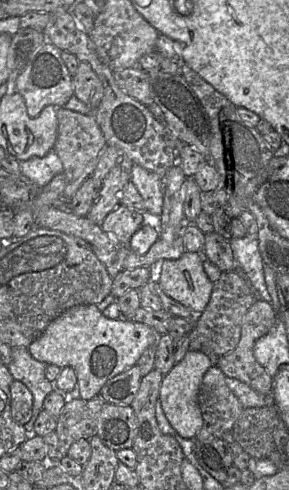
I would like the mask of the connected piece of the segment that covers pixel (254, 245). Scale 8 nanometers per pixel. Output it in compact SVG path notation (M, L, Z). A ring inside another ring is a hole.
M258 235L233 237L230 244L236 262L236 272L242 275L241 270L243 270L259 298L271 304L272 297L267 289L265 264L259 249Z

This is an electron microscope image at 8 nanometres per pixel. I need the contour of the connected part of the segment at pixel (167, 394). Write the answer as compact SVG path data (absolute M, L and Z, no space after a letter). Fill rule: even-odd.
M189 350L184 358L163 376L159 393L161 407L169 424L183 438L194 439L202 427L198 393L203 377L212 365L212 360L205 353Z

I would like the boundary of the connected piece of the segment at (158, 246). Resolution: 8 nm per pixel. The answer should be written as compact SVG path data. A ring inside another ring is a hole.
M162 233L144 255L130 252L123 262L123 269L151 267L159 260L178 259L184 252L181 236L174 236L173 233Z

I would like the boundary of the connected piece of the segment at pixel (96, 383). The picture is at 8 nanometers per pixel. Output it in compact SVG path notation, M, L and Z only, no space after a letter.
M96 304L73 306L57 316L44 332L28 346L31 356L46 364L73 368L77 375L78 397L91 400L104 384L137 364L142 353L160 335L150 326L118 318L109 319Z

